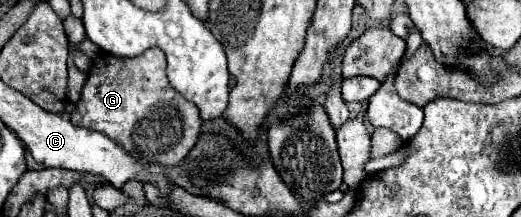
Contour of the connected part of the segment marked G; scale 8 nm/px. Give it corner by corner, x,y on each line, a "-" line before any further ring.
158,47
146,49
132,59
108,57
108,53
100,51
92,59
82,97
70,119
78,127
108,135
134,157
158,161
168,167
178,165
190,153
202,127
196,105
172,89
166,77
166,57

